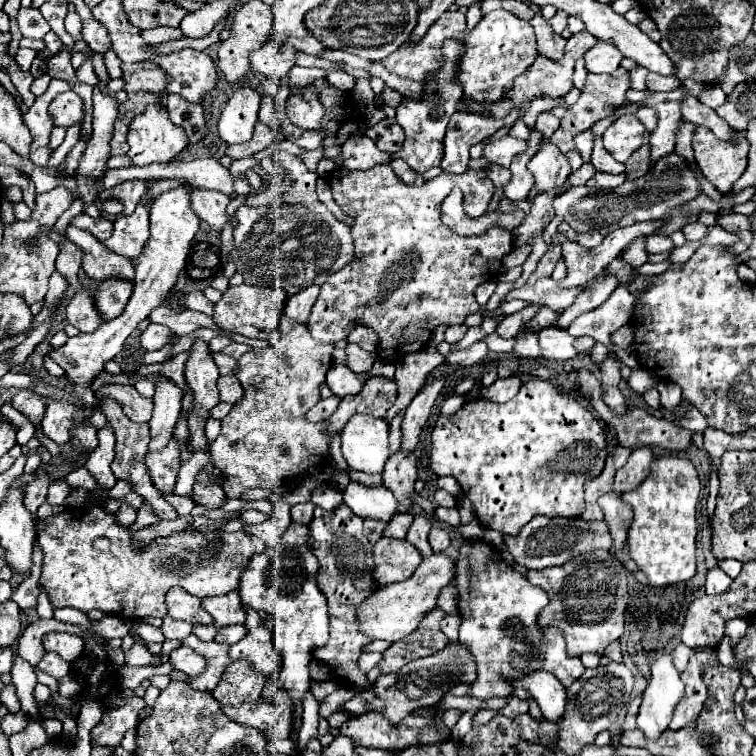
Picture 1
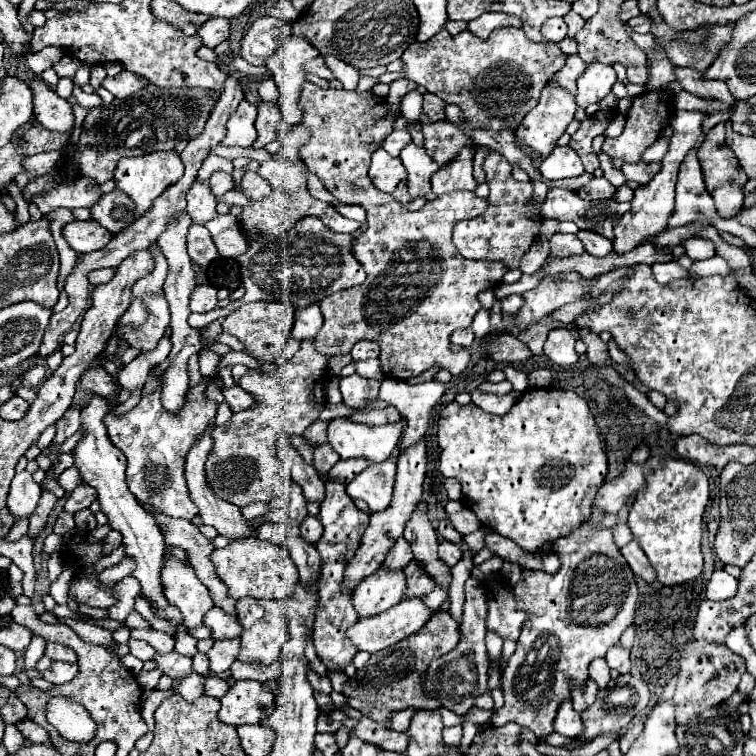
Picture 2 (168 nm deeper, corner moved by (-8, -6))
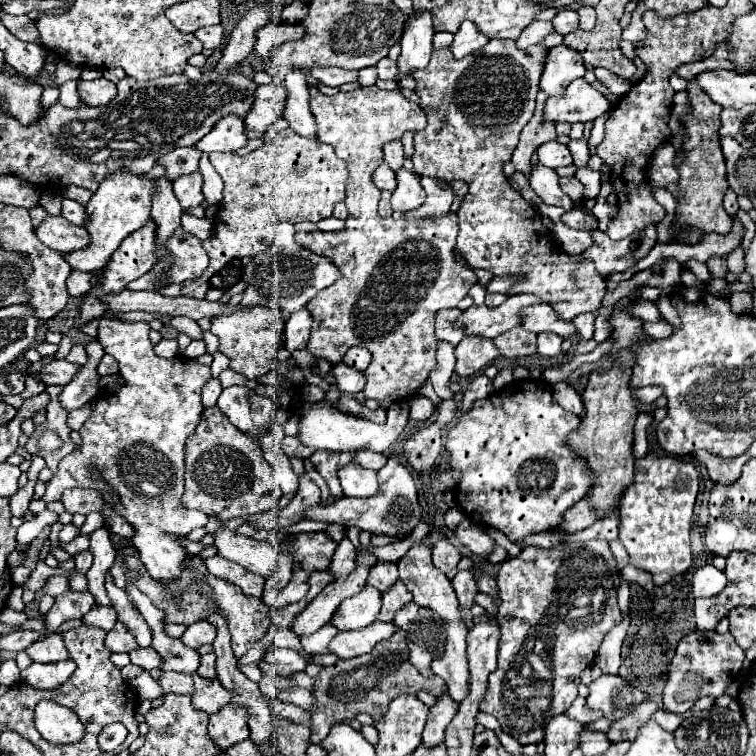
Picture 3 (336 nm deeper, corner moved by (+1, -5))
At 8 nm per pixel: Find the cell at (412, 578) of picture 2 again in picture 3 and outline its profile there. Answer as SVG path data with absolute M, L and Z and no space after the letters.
M397 580L387 592L383 592L383 608L379 612L379 620L385 622L393 622L393 616L413 600L411 592L405 588L405 584L401 580Z

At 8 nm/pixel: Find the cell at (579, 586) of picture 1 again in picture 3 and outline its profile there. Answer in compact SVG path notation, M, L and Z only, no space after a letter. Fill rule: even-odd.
M589 540L577 542L577 548L573 548L573 542L563 542L561 548L553 546L549 550L527 546L519 556L501 564L497 578L503 586L503 602L497 612L501 628L499 668L489 674L489 686L479 710L493 714L499 720L501 730L515 736L521 744L537 744L541 742L545 724L549 724L553 716L563 714L577 698L581 672L593 662L605 634L621 622L617 608L617 588L621 584L621 576L607 540ZM527 660L543 662L543 666L551 672L551 684L527 684Z

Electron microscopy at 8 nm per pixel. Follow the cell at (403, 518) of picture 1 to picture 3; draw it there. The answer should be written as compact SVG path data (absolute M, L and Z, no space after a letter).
M377 562L369 572L367 584L385 592L385 588L389 588L389 584L393 584L393 580L397 580L397 578L399 578L399 574L397 574L395 562Z

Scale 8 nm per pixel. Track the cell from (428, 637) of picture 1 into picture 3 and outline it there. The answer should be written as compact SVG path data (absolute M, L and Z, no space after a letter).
M397 630L389 640L383 640L373 648L373 652L365 656L357 656L351 660L341 660L335 666L325 666L315 678L315 696L317 706L311 710L313 726L311 726L311 742L321 742L333 724L353 720L355 714L365 712L375 722L379 722L389 708L389 702L401 694L419 694L429 692L433 696L441 696L447 692L445 680L437 674L423 676L411 662L407 652L407 632Z

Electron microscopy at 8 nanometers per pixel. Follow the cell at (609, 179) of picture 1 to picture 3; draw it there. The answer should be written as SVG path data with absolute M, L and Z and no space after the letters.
M573 176L573 178L561 178L559 180L561 182L561 188L563 188L563 192L575 202L575 200L585 200L585 194L583 194L583 190L585 190L585 186Z

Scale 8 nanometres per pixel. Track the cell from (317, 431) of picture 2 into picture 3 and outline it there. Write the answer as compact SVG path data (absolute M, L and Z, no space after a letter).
M287 436L283 442L281 442L281 450L287 454L287 456L299 456L299 458L309 458L315 450L311 446L305 446L301 444L301 440L297 436Z

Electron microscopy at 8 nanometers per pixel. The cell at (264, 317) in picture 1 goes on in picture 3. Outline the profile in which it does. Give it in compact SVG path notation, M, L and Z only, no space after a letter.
M267 306L241 308L241 310L235 310L233 314L215 318L211 324L211 332L221 342L219 350L231 360L229 366L235 372L245 374L249 380L255 380L257 376L267 374L271 370L283 328L285 328L285 320L283 320L281 312L271 310Z

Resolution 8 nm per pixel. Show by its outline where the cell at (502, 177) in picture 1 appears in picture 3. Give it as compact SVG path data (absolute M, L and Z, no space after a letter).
M489 40L479 52L473 52L461 60L453 56L449 46L433 48L431 62L423 70L413 72L417 82L415 92L421 98L419 106L425 110L429 122L425 129L415 134L415 152L411 160L419 176L461 178L469 184L469 194L465 194L465 200L457 212L459 234L455 250L471 268L485 268L493 274L525 274L525 282L521 282L509 294L537 294L541 302L557 304L555 312L561 314L563 320L573 320L577 314L595 312L601 306L601 300L607 292L605 280L597 276L589 260L573 258L569 254L557 256L559 248L553 236L543 228L541 214L535 212L533 206L509 186L509 180L503 174L503 164L511 160L511 154L519 144L519 134L535 112L539 76L543 72L547 54L549 48L543 42L529 48L517 48L513 40Z

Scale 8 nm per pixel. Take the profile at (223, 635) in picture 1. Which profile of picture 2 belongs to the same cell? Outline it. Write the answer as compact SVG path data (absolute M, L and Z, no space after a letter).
M230 639L230 641L214 641L214 647L208 651L210 659L210 671L214 675L230 669L230 665L236 661L240 649L240 639Z

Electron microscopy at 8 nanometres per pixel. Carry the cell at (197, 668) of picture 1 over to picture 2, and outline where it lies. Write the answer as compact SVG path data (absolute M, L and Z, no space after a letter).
M172 651L168 655L156 653L152 657L152 661L156 663L156 667L162 673L170 675L172 679L184 679L184 677L188 677L192 673L192 659L190 657L184 657L184 655L178 655L176 651Z

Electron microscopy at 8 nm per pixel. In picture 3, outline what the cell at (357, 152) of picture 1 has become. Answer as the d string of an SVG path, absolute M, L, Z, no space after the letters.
M385 162L371 176L379 190L391 190L391 192L395 190L395 172Z

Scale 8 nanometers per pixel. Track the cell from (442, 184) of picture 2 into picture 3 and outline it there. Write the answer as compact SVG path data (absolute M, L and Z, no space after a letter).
M427 176L421 178L421 184L425 188L427 198L419 208L415 208L413 212L407 212L405 218L411 218L411 216L417 216L417 218L441 216L441 214L449 212L453 200L455 200L455 190L449 184L445 184L443 180L427 178Z

